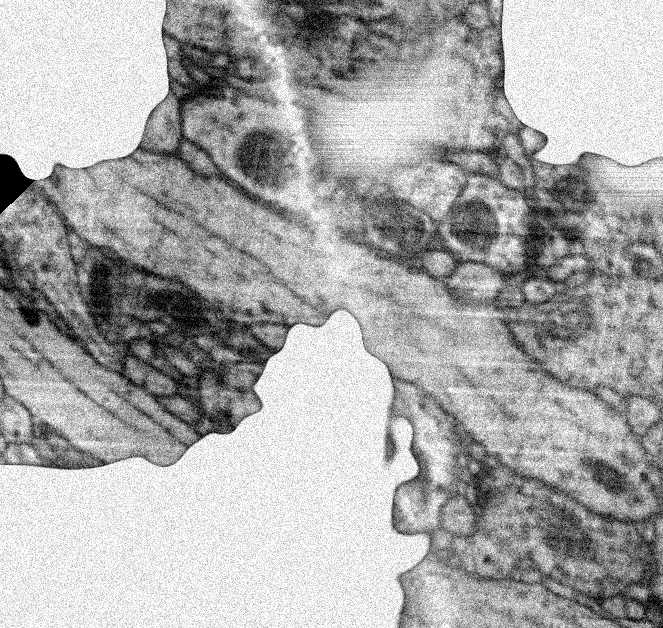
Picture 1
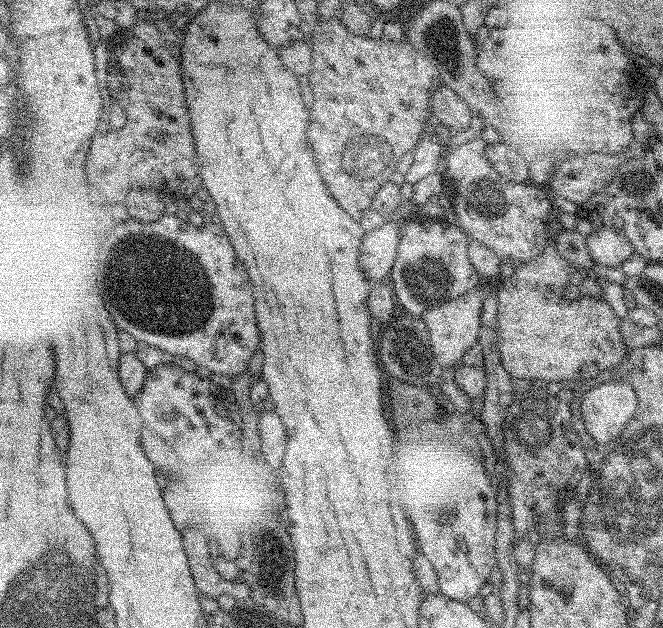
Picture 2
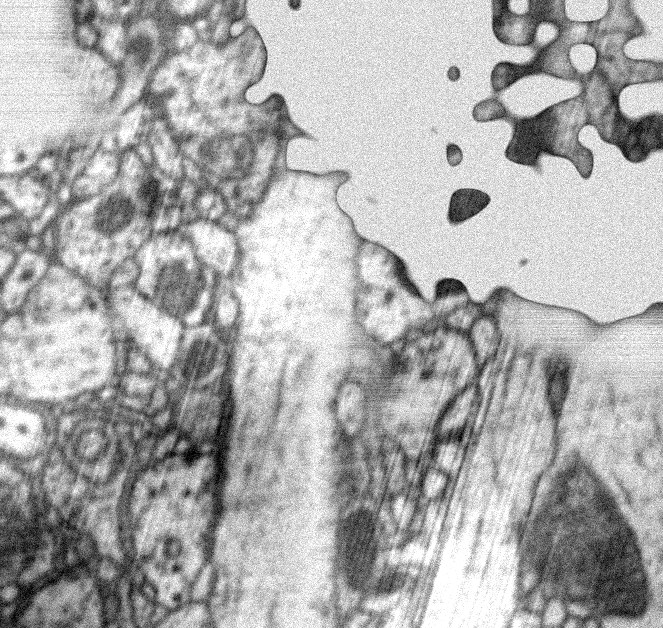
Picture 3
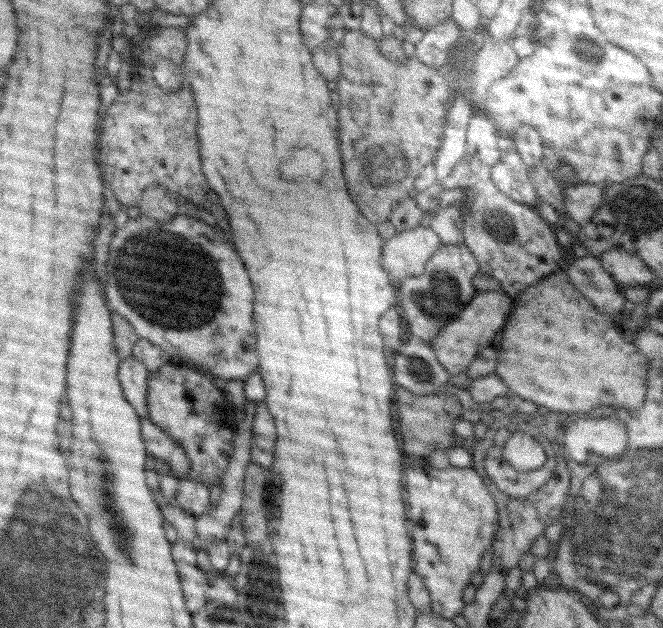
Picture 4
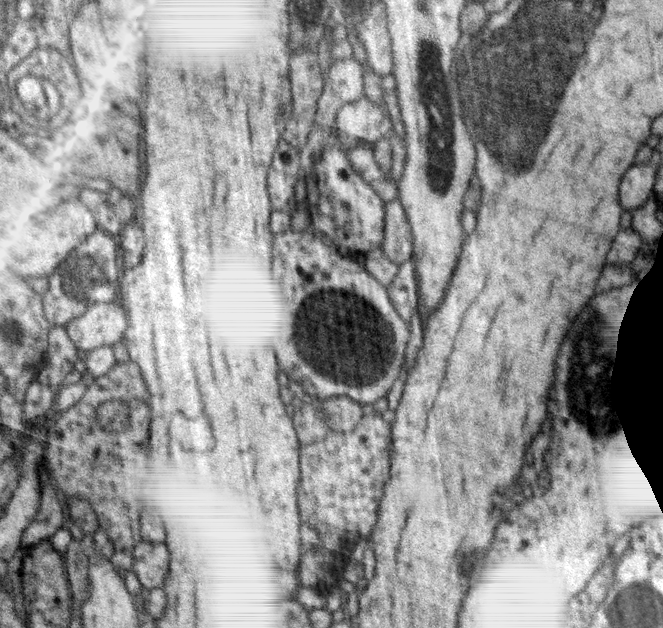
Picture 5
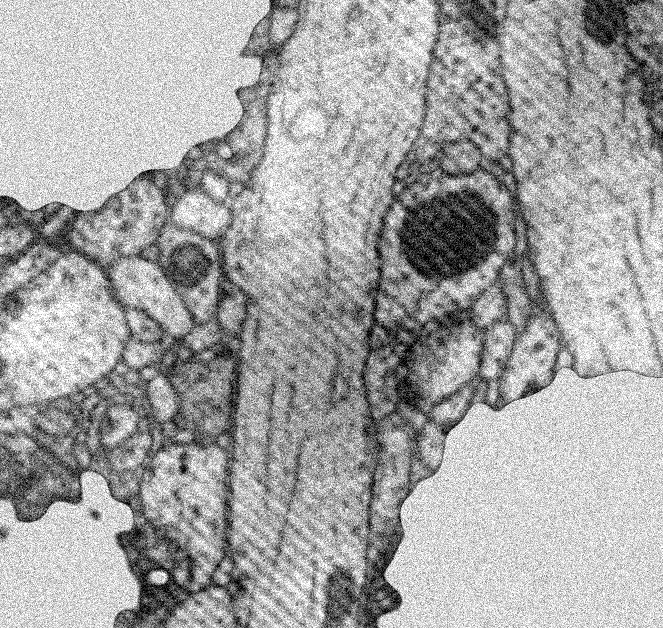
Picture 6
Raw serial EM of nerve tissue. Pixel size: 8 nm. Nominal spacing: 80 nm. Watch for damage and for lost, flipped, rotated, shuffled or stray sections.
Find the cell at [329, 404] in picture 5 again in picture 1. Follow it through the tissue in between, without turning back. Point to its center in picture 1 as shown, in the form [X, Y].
[457, 518]

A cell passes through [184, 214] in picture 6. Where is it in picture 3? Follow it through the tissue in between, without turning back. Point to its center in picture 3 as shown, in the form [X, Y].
[216, 246]

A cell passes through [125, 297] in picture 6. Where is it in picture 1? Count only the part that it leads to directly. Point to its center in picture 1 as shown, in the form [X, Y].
[432, 186]

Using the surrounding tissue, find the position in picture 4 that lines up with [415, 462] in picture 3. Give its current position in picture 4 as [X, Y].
[203, 496]

